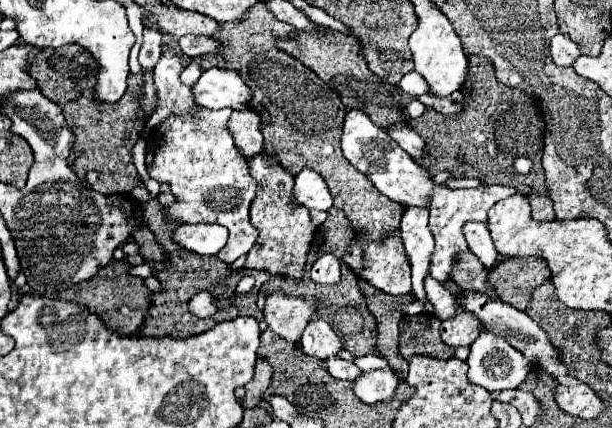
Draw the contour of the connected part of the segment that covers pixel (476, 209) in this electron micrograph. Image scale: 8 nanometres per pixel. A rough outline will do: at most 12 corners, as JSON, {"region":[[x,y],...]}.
{"region":[[349,111],[343,155],[403,207],[427,207],[431,275],[451,279],[463,225],[515,193],[437,185],[385,129]]}

